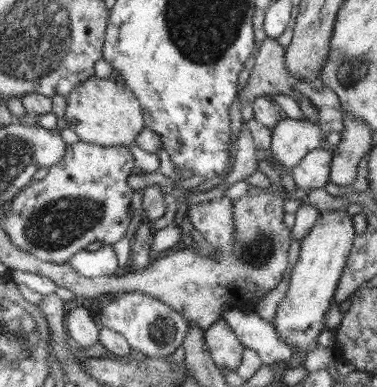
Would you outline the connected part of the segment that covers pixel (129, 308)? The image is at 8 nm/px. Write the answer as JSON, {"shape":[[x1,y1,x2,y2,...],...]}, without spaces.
{"shape":[[141,292,116,294,101,311,102,326,119,332,134,350,148,357,169,357,183,343,189,326,187,319,167,304]]}

